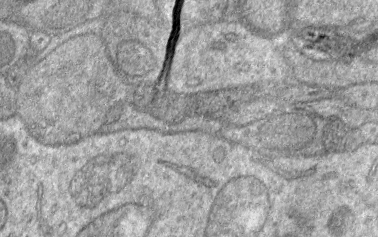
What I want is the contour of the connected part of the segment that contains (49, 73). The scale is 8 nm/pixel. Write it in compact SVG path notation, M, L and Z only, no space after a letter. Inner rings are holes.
M94 33L76 35L57 46L44 59L42 59L39 63L26 71L21 83L16 88L16 114L19 115L24 121L29 132L43 144L65 144L65 140L69 136L86 137L99 132L103 124L106 123L106 115L108 111L113 106L117 104L124 104L126 101L128 101L129 85L133 84L127 84L126 82L122 81L120 77L116 74L112 63L108 58L106 46L102 41L100 35L96 35Z

